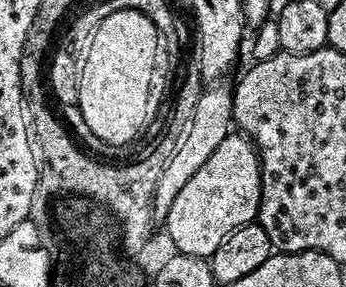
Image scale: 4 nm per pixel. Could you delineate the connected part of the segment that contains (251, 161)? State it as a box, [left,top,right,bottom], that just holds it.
[163,134,261,257]

